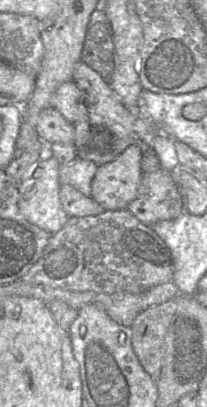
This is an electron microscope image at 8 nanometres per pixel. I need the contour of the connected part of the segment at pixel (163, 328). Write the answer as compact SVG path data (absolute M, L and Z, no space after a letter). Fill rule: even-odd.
M171 299L141 311L131 326L133 350L144 370L151 376L154 382L160 377L164 340L175 311L176 301Z

